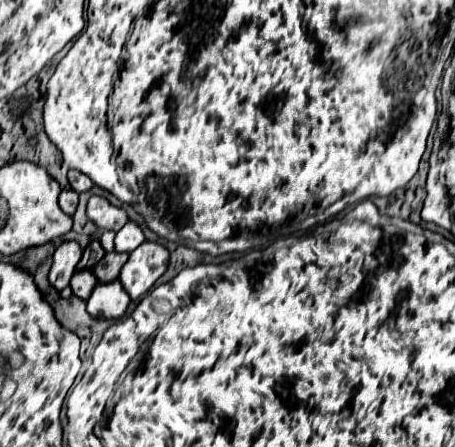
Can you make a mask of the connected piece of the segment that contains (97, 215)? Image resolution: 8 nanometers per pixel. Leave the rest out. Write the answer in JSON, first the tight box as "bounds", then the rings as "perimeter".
{"bounds":[87,196,129,232],"perimeter":[[[91,196],[87,204],[87,216],[97,224],[97,228],[113,230],[113,232],[119,232],[129,220],[125,210],[115,208],[113,204],[109,204],[107,198],[101,196]]]}

